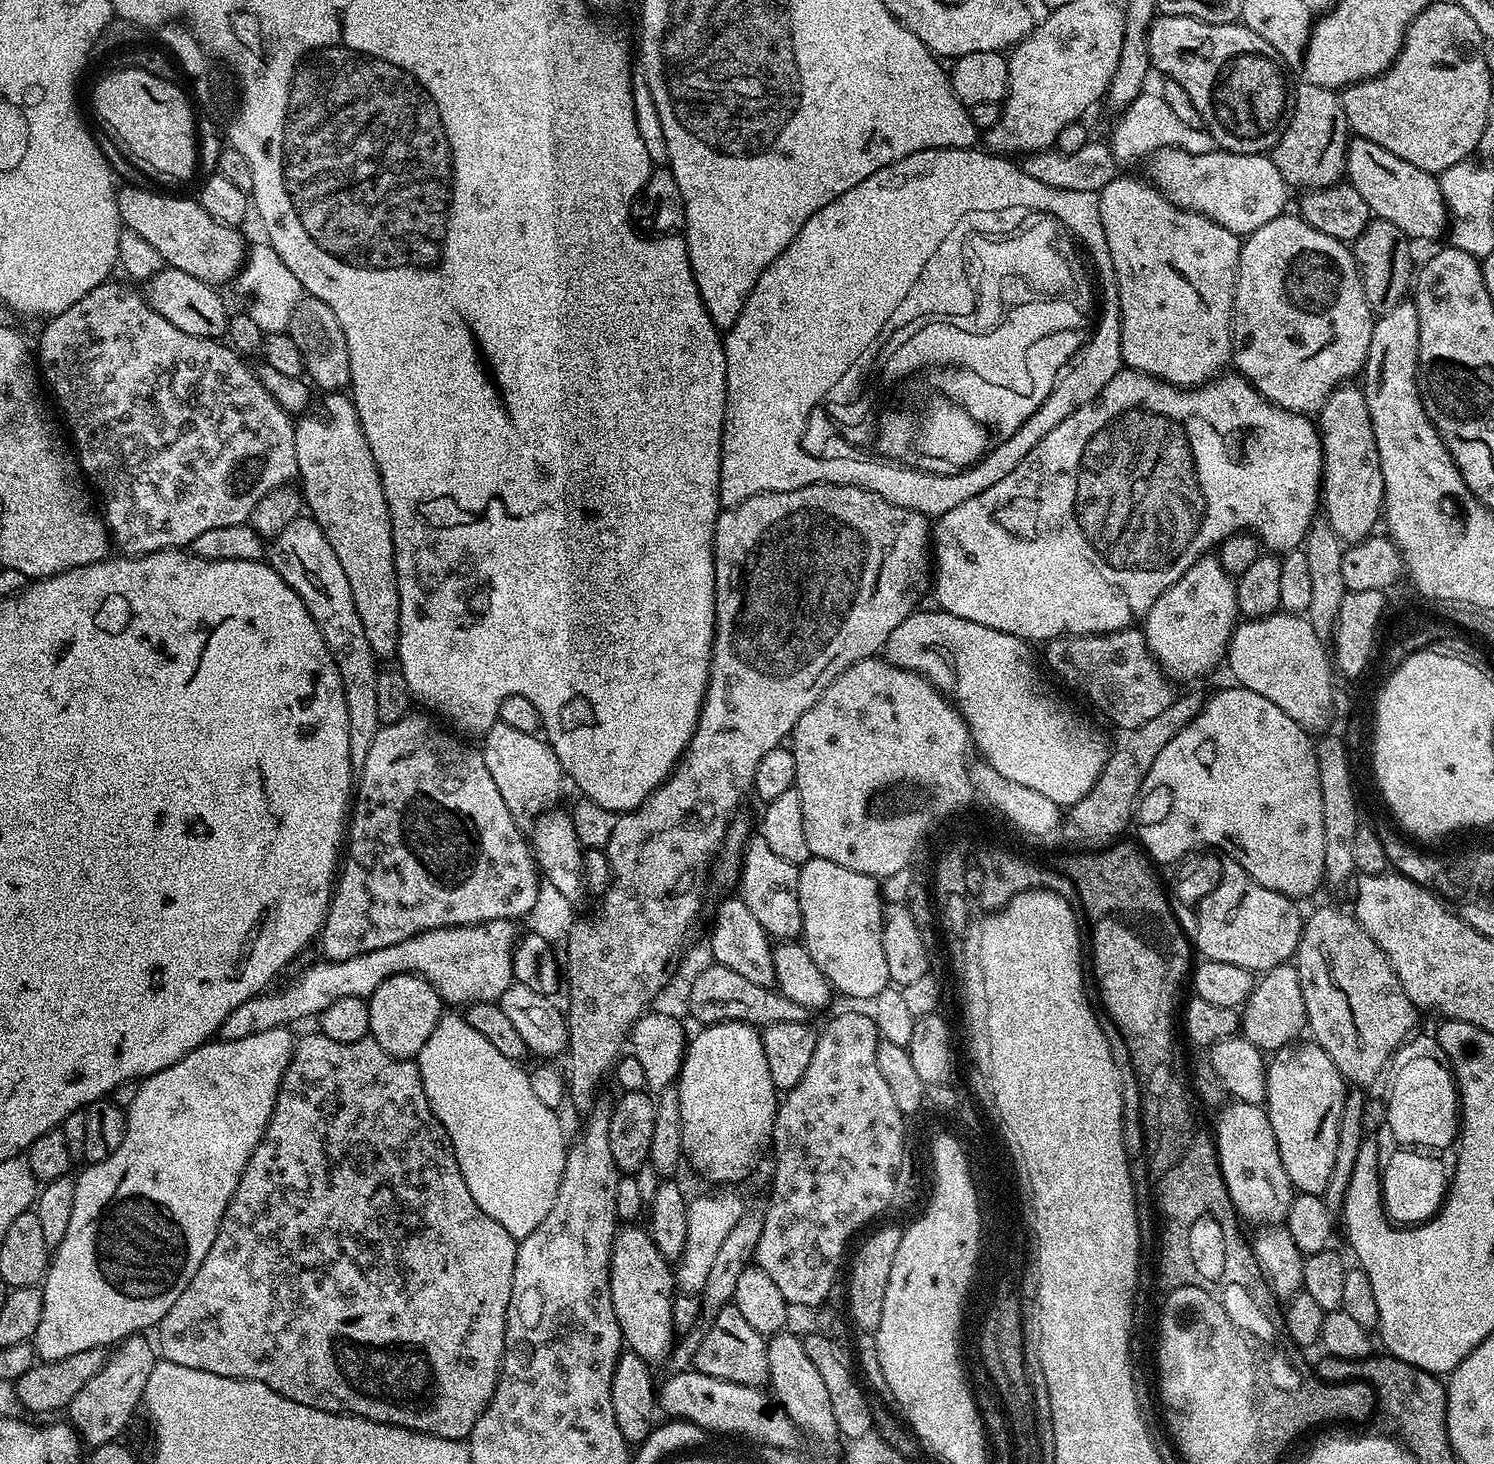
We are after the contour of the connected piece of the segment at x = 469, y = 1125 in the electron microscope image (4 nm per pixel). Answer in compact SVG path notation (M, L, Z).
M460 1014L441 1015L438 1026L434 1026L434 1034L430 1034L426 1046L422 1046L418 1063L426 1102L430 1102L430 1110L434 1110L450 1138L470 1198L474 1198L482 1211L490 1214L490 1218L494 1218L494 1222L503 1226L506 1234L516 1241L534 1234L534 1230L542 1226L546 1214L550 1214L550 1206L554 1206L568 1153L564 1128L556 1117L557 1109L544 1105L534 1095L530 1075L520 1069L523 1067L517 1061L498 1054L498 1050L494 1050L494 1046L486 1042L486 1038L482 1038L482 1034L478 1034L478 1030L474 1030L474 1026L470 1026Z

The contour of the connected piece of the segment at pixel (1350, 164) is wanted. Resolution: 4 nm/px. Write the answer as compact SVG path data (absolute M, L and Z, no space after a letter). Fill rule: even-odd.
M1361 136L1349 139L1344 170L1347 183L1362 194L1373 217L1394 222L1394 226L1413 241L1432 240L1443 232L1445 235L1450 217L1440 181L1433 173L1418 170L1418 166L1410 166L1410 162L1402 162L1402 158L1390 154L1390 150L1382 150L1382 146Z

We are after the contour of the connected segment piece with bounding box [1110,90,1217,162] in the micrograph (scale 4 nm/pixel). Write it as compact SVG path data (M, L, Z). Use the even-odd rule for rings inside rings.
M1159 91L1141 92L1119 116L1120 121L1112 128L1112 144L1110 143L1110 151L1117 161L1136 160L1139 156L1146 158L1160 148L1181 148L1190 154L1210 154L1217 151L1212 135L1203 127L1186 126L1186 122L1181 122L1174 115L1174 110L1166 106Z

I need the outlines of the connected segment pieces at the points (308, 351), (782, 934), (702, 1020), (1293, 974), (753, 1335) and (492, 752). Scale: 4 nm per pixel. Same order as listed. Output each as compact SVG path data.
M305 295L294 306L294 314L290 318L286 332L294 338L298 350L302 350L304 371L313 385L316 383L318 387L324 388L325 393L339 392L349 387L352 375L346 334L342 334L342 326L338 326L338 318L334 318L334 310L330 310L326 302Z
M758 834L749 835L742 853L738 896L744 901L746 910L758 918L762 930L766 930L773 941L796 940L802 933L802 906L798 906L799 877L799 867L786 862L786 858L781 858L779 854L774 854L766 838Z
M712 962L692 980L692 989L688 992L688 1008L697 1020L697 1025L724 1024L728 1020L743 1020L745 1024L763 1030L778 1022L805 1023L810 1016L806 1006L798 1006L798 1002L790 1002L775 987L763 988L754 982L742 978L742 974L734 974L726 966Z
M1295 963L1279 964L1263 973L1253 983L1248 1001L1240 1012L1240 1032L1244 1039L1265 1054L1274 1054L1280 1048L1293 1043L1308 1023L1306 998L1302 998L1302 982L1298 978Z
M728 1303L724 1309L714 1318L712 1324L707 1325L703 1329L704 1337L701 1345L698 1346L696 1358L694 1361L695 1371L713 1376L719 1380L729 1380L735 1384L745 1384L751 1388L758 1388L769 1383L768 1375L768 1346L765 1337L758 1334L758 1330L754 1330L754 1326L750 1326L750 1322L746 1322L746 1318L742 1318L742 1314L737 1310L735 1304Z
M496 723L482 737L482 751L486 770L502 794L502 802L517 818L535 818L551 809L560 800L560 787L566 784L566 773L561 768L554 750L539 735L522 734L511 726Z

